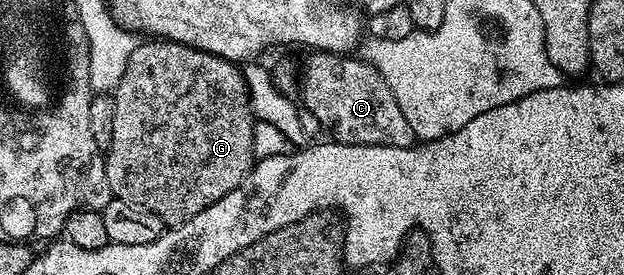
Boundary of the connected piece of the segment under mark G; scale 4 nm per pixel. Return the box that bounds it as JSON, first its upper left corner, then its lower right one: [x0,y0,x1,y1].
[105,40,257,228]

